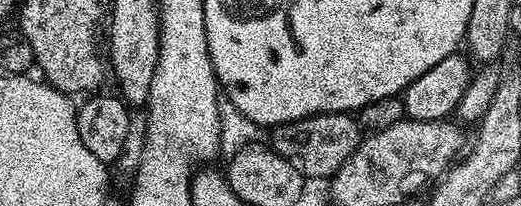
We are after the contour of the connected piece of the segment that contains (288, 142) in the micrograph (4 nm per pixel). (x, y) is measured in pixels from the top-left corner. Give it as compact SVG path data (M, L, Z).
M316 113L300 121L288 121L271 130L270 148L285 157L291 165L299 166L305 178L331 179L354 155L362 140L362 126L352 113Z

